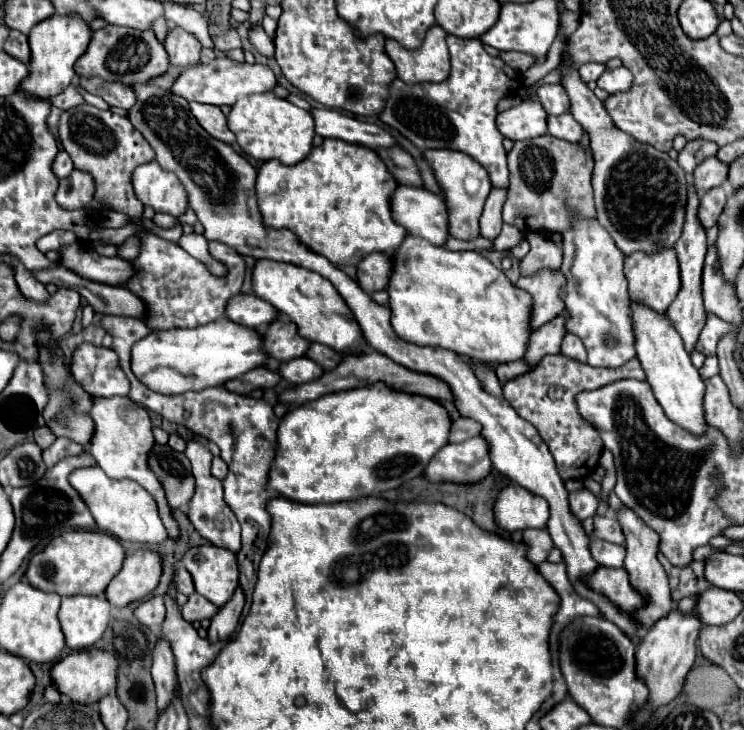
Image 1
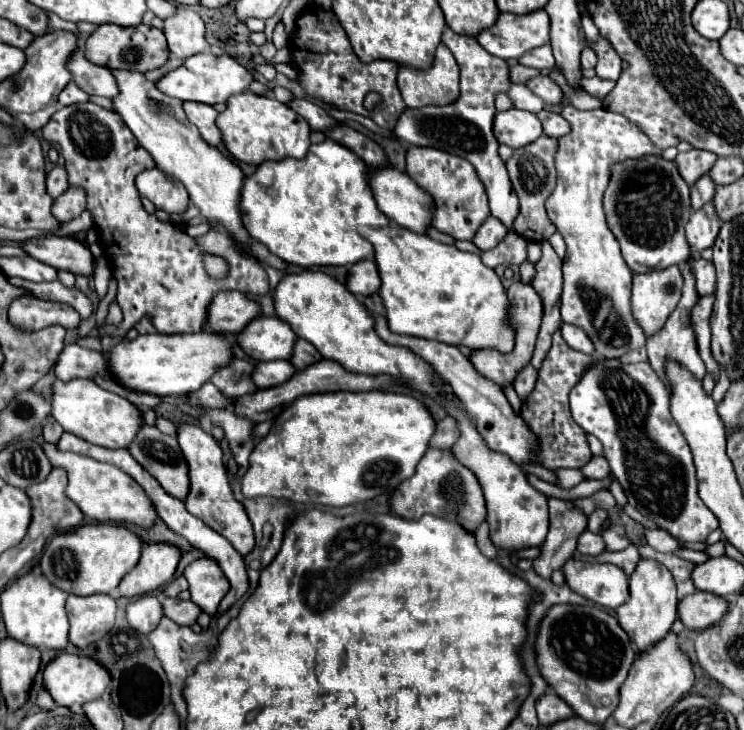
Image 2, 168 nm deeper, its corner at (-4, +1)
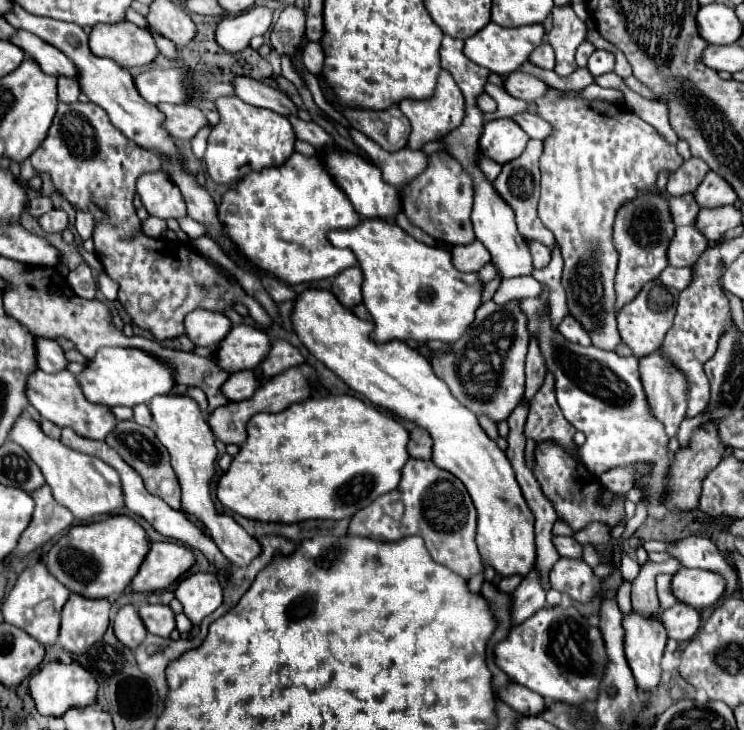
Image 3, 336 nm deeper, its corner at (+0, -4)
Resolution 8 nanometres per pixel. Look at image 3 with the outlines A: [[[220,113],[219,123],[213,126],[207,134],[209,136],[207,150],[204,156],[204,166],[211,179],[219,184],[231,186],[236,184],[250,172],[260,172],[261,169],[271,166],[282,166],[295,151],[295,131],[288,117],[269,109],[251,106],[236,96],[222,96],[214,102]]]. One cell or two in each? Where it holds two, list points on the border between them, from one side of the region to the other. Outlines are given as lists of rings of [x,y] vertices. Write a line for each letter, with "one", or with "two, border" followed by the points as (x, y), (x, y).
A: one

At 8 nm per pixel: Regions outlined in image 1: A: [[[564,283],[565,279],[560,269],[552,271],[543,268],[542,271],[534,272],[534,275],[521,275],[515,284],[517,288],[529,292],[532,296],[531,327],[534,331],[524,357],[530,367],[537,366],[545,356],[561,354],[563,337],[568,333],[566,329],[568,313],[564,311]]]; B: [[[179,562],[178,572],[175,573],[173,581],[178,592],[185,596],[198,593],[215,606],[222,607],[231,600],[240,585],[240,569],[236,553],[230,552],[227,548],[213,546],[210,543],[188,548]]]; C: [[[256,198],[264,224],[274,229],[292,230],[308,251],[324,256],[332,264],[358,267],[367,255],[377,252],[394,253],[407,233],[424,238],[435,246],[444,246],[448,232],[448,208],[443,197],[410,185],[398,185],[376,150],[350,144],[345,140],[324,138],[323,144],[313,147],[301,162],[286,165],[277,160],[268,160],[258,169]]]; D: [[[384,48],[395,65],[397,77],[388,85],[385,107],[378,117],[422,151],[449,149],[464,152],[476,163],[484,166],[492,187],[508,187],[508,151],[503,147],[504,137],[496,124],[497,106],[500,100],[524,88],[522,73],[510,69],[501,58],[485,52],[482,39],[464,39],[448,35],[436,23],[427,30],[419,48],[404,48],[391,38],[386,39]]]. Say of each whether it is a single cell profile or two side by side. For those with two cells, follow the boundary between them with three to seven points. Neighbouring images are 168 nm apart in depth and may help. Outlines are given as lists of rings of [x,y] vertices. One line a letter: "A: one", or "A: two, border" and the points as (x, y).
A: two, border (564, 311), (541, 324), (534, 331)
B: two, border (179, 564), (190, 574), (196, 592)
C: two, border (398, 185), (390, 197), (391, 217), (407, 232)
D: two, border (447, 34), (445, 40), (450, 65), (448, 75), (444, 79), (408, 83), (397, 77)

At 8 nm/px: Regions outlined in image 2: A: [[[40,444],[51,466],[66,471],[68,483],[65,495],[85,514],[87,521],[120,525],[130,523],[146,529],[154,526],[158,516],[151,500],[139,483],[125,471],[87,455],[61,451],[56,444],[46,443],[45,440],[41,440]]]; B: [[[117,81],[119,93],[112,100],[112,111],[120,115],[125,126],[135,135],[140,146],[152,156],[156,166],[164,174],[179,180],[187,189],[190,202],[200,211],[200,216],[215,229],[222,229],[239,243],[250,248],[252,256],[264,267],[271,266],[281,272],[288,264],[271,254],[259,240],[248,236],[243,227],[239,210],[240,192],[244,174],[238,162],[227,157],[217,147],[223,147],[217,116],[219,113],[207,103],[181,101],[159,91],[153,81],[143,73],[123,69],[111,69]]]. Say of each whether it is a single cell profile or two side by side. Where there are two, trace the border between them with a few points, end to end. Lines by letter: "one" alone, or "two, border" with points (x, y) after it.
A: one
B: two, border (183, 102), (181, 105), (186, 118), (198, 130), (200, 136), (208, 144), (216, 148)

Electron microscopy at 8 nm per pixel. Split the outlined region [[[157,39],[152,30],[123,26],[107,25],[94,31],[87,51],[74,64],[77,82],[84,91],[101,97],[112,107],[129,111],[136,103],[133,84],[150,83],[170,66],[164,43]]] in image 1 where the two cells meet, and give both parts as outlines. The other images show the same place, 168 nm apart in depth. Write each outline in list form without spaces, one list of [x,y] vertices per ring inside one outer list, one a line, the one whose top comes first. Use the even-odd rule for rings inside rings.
[[[107,25],[94,31],[87,51],[74,64],[76,78],[99,77],[131,87],[133,84],[150,83],[170,66],[164,43],[157,39],[152,30],[141,31],[123,26]]]
[[[78,77],[76,80],[80,87],[84,88],[84,91],[101,97],[102,100],[108,102],[112,107],[129,111],[131,107],[135,106],[136,93],[131,86],[126,86],[119,82],[101,80],[99,77],[88,79],[86,77]]]

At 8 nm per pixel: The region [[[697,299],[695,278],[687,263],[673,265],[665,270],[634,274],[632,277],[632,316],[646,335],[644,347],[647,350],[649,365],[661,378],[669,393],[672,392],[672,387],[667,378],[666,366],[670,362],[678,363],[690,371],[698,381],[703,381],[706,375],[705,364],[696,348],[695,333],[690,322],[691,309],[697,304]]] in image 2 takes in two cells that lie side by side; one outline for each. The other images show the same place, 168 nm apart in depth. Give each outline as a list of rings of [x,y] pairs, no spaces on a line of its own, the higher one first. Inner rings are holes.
[[[687,263],[680,265],[680,270],[681,274],[683,274],[684,286],[679,304],[677,304],[677,307],[672,311],[663,329],[655,333],[651,338],[646,338],[646,345],[644,346],[647,350],[649,365],[651,365],[653,371],[661,378],[664,387],[667,388],[669,393],[672,392],[672,387],[667,378],[666,366],[670,362],[678,363],[684,367],[684,369],[690,371],[691,375],[694,376],[695,379],[698,379],[698,381],[703,381],[706,375],[705,364],[703,364],[703,360],[699,356],[699,350],[696,348],[695,333],[692,331],[690,322],[692,306],[697,304],[698,299],[698,294],[695,290],[695,278],[691,274],[690,267]]]
[[[673,265],[665,270],[649,271],[634,274],[632,277],[632,293],[630,298],[632,316],[638,323],[646,338],[651,338],[663,329],[664,324],[677,307],[682,296],[684,286],[683,274],[680,266]]]

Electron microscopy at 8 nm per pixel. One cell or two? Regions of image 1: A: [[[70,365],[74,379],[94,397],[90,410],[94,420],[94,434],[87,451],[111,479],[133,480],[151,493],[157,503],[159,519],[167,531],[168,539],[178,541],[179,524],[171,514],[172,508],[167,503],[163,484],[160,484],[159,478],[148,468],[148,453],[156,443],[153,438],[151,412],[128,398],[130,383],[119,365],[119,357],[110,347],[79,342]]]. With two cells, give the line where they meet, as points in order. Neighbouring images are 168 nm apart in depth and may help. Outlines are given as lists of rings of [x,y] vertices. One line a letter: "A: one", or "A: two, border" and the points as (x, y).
A: two, border (127, 396), (110, 396), (94, 397)

